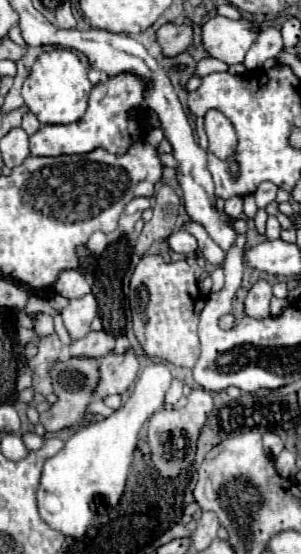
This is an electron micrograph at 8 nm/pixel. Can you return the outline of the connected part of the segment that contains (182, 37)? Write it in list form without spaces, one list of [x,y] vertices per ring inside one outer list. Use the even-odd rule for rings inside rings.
[[[167,23],[157,31],[157,43],[161,45],[165,55],[175,57],[175,55],[187,51],[189,45],[193,43],[193,27]]]

